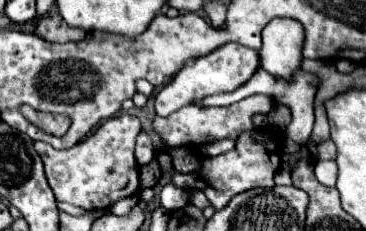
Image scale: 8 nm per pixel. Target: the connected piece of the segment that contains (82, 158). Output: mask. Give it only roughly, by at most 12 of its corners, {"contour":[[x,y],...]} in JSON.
{"contour":[[121,114],[69,150],[35,142],[55,198],[107,210],[139,190],[141,122]]}

